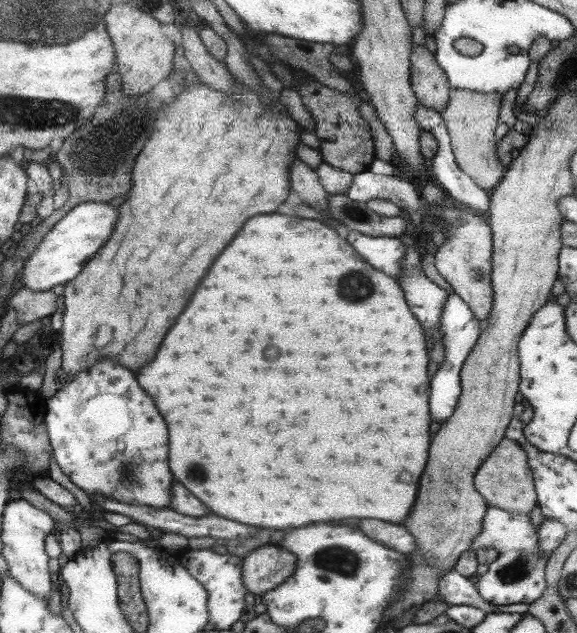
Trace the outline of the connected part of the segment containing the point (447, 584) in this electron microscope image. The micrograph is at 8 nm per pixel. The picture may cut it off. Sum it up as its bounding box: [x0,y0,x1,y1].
[438,571,497,613]

